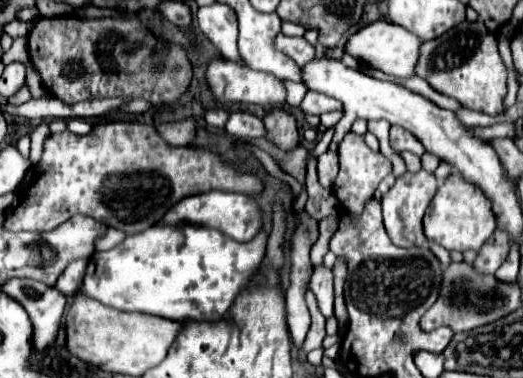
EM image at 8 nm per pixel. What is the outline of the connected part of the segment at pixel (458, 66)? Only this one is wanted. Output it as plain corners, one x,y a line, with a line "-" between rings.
463,21
437,39
421,45
415,75
423,77
435,91
457,99
463,107
487,115
503,113
503,97
507,93
507,69
497,51
495,33
489,33
481,21

